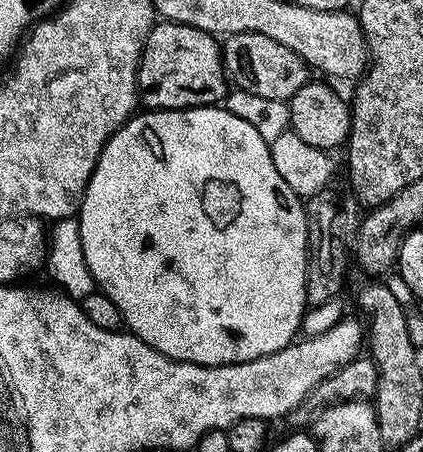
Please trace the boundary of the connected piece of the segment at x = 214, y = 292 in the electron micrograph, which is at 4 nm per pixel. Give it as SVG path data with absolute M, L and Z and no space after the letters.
M203 107L203 108L201 108L201 109L156 109L156 110L153 110L153 111L142 111L142 112L139 112L139 113L138 113L138 114L137 114L137 115L135 115L135 116L133 116L133 117L131 117L131 118L130 118L130 120L129 120L129 121L127 121L127 122L126 122L126 124L124 124L124 125L122 125L122 126L121 126L121 127L120 127L120 128L118 128L118 130L116 130L116 131L115 131L115 133L113 133L113 134L112 134L112 136L110 136L110 138L109 138L109 139L108 139L108 143L107 143L107 144L106 144L106 145L105 145L105 146L104 146L104 147L103 147L103 148L102 148L102 154L101 154L101 155L100 155L100 159L99 159L99 160L98 160L98 162L97 162L97 163L96 163L96 167L95 167L95 168L94 168L94 170L93 170L93 171L92 171L92 179L91 179L91 180L90 180L90 182L89 182L89 183L88 183L88 187L87 187L87 188L86 188L86 191L85 191L85 193L83 193L83 195L82 195L82 207L81 207L81 209L79 209L79 210L78 210L78 212L77 212L77 214L76 214L76 220L77 220L77 223L78 223L78 226L79 226L79 227L80 227L80 243L81 243L81 244L82 244L82 246L83 246L83 247L84 247L84 259L85 259L85 260L86 260L86 262L87 262L87 263L88 263L88 271L92 271L92 275L93 275L93 276L94 276L94 283L95 283L95 286L97 286L97 288L98 288L98 289L99 289L99 290L100 290L100 291L101 291L101 293L103 293L103 294L104 294L104 295L108 295L108 299L112 299L112 303L116 303L116 307L120 307L120 315L121 315L121 316L122 316L122 319L123 319L123 322L124 322L124 325L125 325L125 328L126 328L126 329L127 329L127 330L129 330L129 332L131 332L131 333L133 333L133 334L134 334L134 336L135 336L135 337L139 337L139 338L140 338L140 340L141 340L141 341L143 341L143 342L144 342L144 343L148 343L148 347L152 347L152 348L153 348L153 349L155 349L155 350L156 350L156 351L160 351L160 352L161 352L161 353L163 353L163 354L164 354L164 356L165 356L165 357L170 357L170 358L172 358L172 360L173 360L173 361L191 361L191 362L192 362L192 363L196 363L196 364L197 364L197 365L235 365L235 364L236 364L236 363L240 363L240 362L241 362L241 361L251 361L251 360L252 360L252 359L260 359L260 358L261 358L261 357L263 357L263 356L264 356L264 355L272 355L272 354L273 354L273 353L275 353L275 352L276 352L276 351L280 351L280 350L281 350L281 349L282 349L282 348L284 348L284 347L285 347L285 345L288 345L288 344L291 344L291 342L293 342L293 341L294 341L294 340L295 340L295 338L297 338L297 337L298 337L298 336L299 336L299 333L298 333L298 328L300 328L300 327L301 327L301 325L302 325L302 316L304 316L304 315L305 315L305 313L306 313L306 312L308 312L308 306L307 306L307 304L306 304L306 259L307 259L307 256L308 256L308 242L307 242L307 239L306 239L306 211L305 211L305 208L304 208L304 201L303 201L303 198L300 198L300 197L298 197L298 196L297 196L297 195L296 195L296 191L292 191L292 187L288 187L288 183L284 183L284 179L280 179L280 171L276 171L276 163L272 163L272 155L271 155L271 154L270 154L270 146L269 146L269 144L268 144L268 142L267 142L267 141L265 141L265 140L264 140L264 138L263 138L263 137L262 137L262 136L261 136L261 135L260 135L260 131L256 131L256 127L252 127L252 123L244 123L244 119L240 119L240 118L239 118L239 117L237 117L237 116L236 116L236 115L232 115L232 114L231 114L231 113L229 113L229 111L227 111L227 109L225 109L225 107Z

